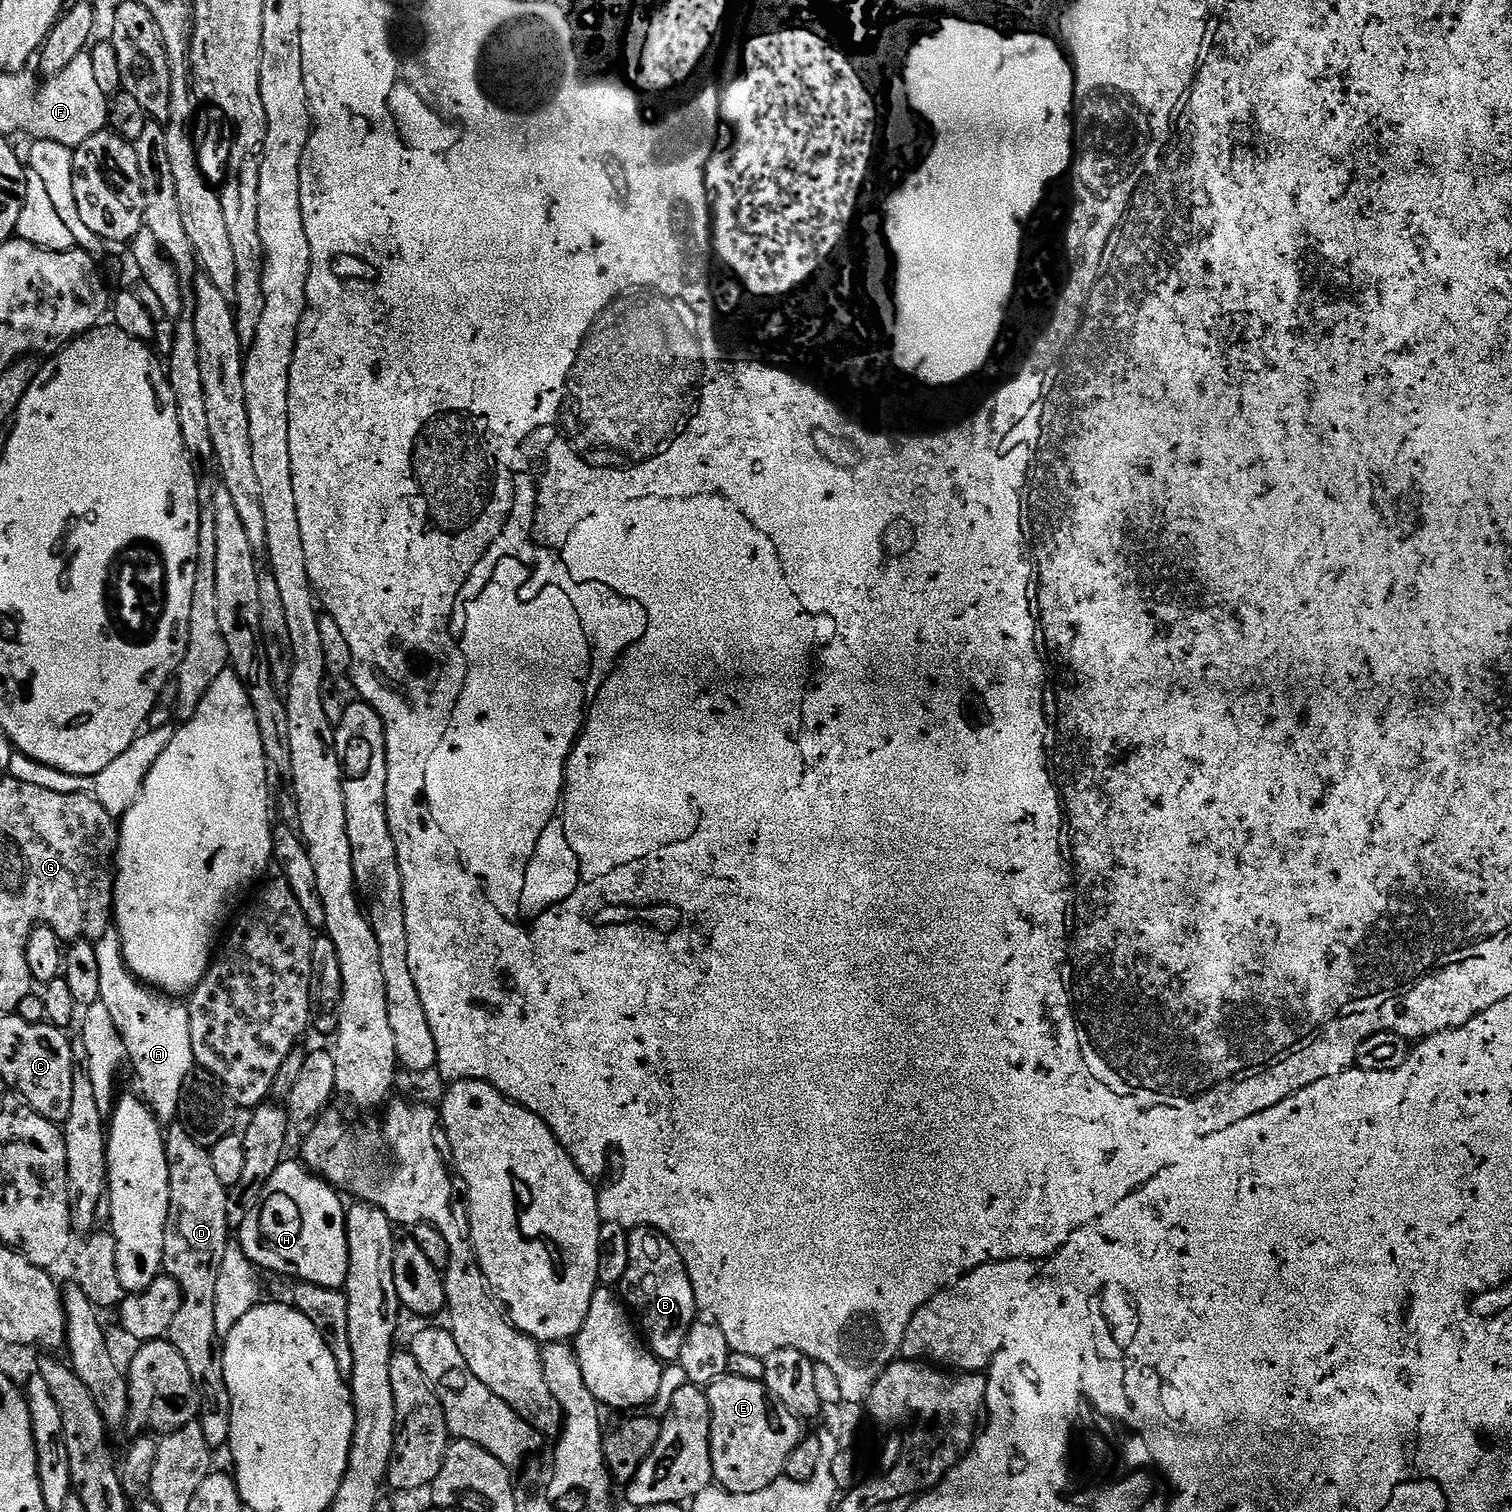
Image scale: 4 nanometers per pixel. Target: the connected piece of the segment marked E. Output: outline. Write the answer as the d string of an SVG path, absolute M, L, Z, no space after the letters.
M731 1374L707 1385L708 1405L712 1411L712 1479L719 1487L734 1494L754 1494L766 1490L785 1475L784 1467L790 1454L800 1445L801 1421L777 1396L770 1395L759 1380L747 1380Z

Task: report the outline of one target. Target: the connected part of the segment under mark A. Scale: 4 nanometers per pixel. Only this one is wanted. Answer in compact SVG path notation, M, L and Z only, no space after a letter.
M110 926L95 945L100 1001L109 1008L118 1027L130 1068L133 1068L140 1082L139 1093L160 1123L173 1123L180 1111L182 1086L196 1068L193 1040L190 1038L191 1009L185 1003L149 988L132 975L124 961L120 934L115 927Z

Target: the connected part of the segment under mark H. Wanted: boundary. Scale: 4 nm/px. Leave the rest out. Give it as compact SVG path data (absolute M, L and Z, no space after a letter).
M283 1162L277 1168L277 1172L270 1178L269 1184L265 1187L263 1199L260 1201L259 1208L250 1214L245 1220L245 1224L238 1229L238 1243L242 1246L242 1250L246 1254L246 1258L250 1258L257 1269L268 1272L277 1272L280 1276L297 1276L297 1281L306 1284L317 1284L323 1288L343 1289L346 1278L348 1277L348 1239L346 1238L346 1226L344 1218L346 1215L346 1204L343 1204L341 1193L337 1191L333 1185L319 1175L313 1174L303 1163L289 1164Z

